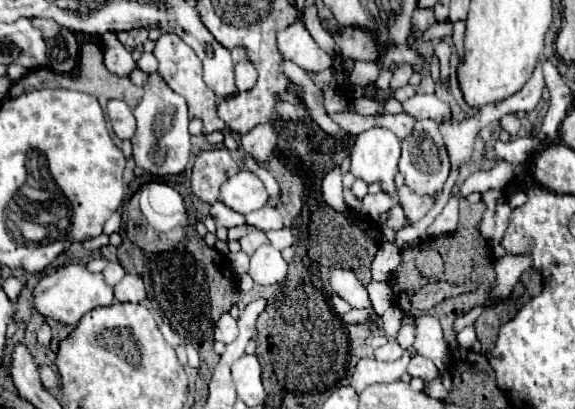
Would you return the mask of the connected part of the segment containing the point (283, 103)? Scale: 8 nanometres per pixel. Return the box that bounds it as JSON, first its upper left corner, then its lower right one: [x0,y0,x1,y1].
[275,100,307,120]

